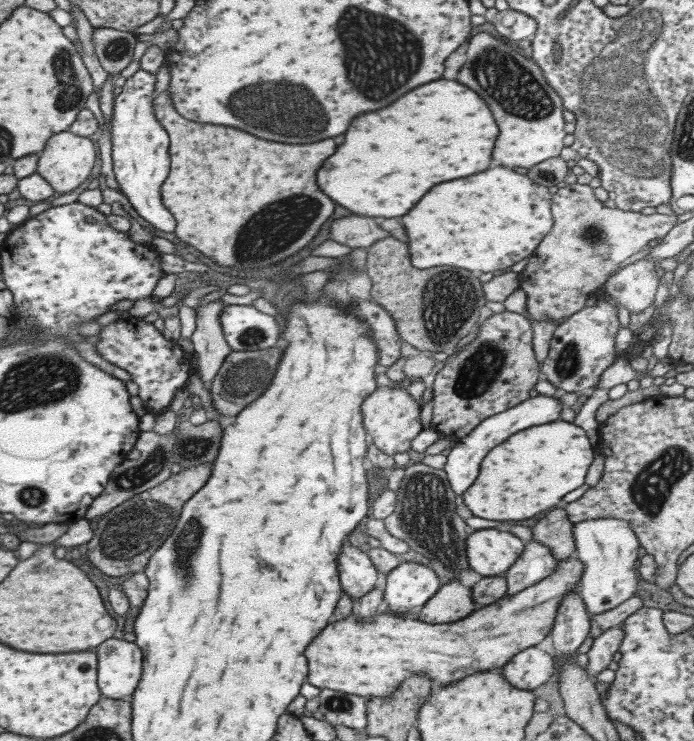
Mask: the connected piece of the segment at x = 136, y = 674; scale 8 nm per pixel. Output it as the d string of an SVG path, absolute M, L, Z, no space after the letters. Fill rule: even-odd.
M108 638L95 648L96 683L102 697L119 700L129 696L142 673L142 654L134 642Z

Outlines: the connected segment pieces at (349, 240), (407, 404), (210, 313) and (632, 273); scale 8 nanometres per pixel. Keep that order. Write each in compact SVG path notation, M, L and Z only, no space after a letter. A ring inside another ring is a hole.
M353 214L333 220L328 227L329 239L353 250L367 249L370 244L389 236L389 232L381 230L373 218Z
M405 386L401 389L377 387L360 404L364 431L376 448L391 457L396 452L407 452L410 449L411 439L421 432L419 410L420 405L411 398Z
M219 299L195 307L195 329L190 336L197 354L197 375L204 386L209 386L223 359L233 351L223 340L218 316L227 305Z
M645 256L607 278L605 293L628 312L639 314L652 304L658 278L657 264Z

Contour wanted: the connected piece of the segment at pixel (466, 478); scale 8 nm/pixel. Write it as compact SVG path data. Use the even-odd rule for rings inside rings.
M558 394L551 397L536 395L499 414L492 414L477 423L477 426L471 429L470 433L457 440L456 444L450 448L450 452L447 454L447 462L445 462L443 472L446 473L453 495L462 497L461 494L465 493L467 487L472 484L475 476L477 476L477 470L479 470L479 462L487 454L487 450L491 450L493 446L501 444L507 436L511 436L511 434L515 434L515 432L519 432L523 428L559 420L559 413L562 407L563 405L558 401Z

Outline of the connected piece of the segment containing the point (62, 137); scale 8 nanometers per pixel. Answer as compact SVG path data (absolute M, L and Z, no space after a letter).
M64 131L51 135L46 140L45 146L38 152L36 173L54 192L63 194L63 192L70 192L77 188L89 176L95 164L95 158L95 146L88 138Z

